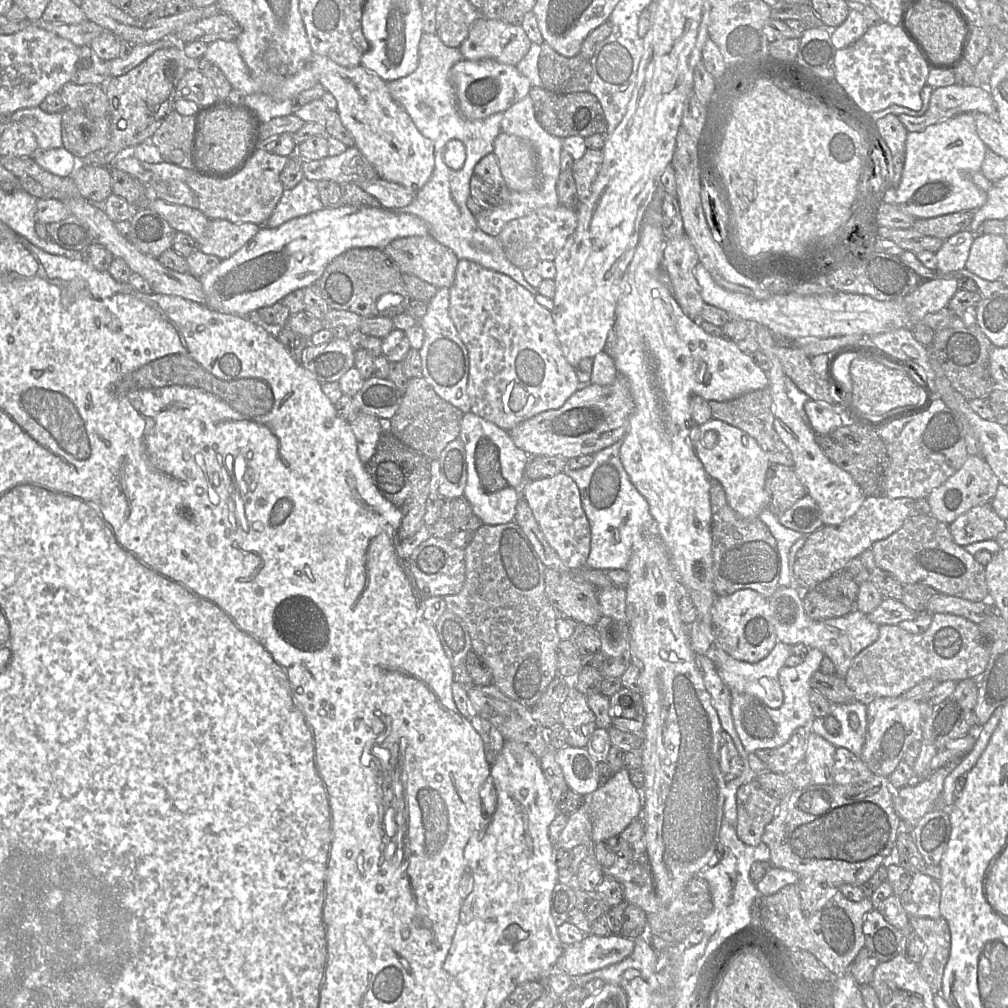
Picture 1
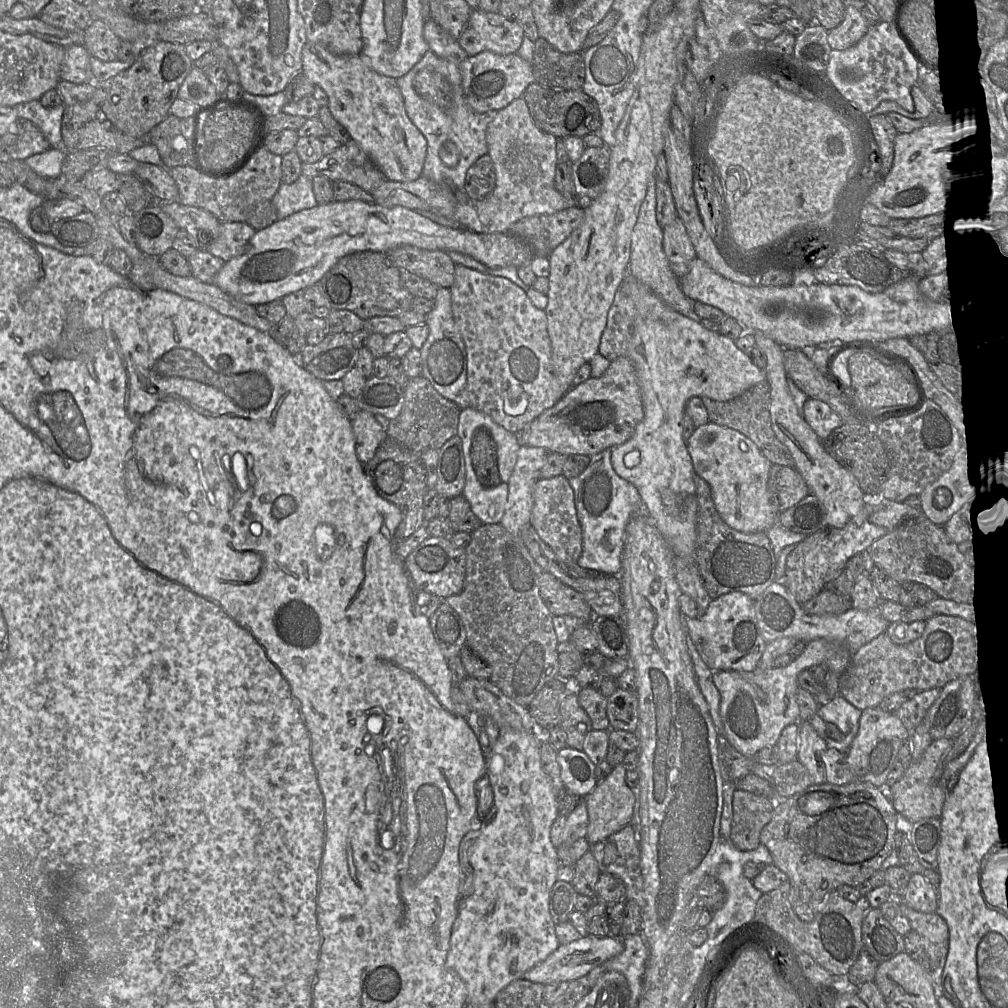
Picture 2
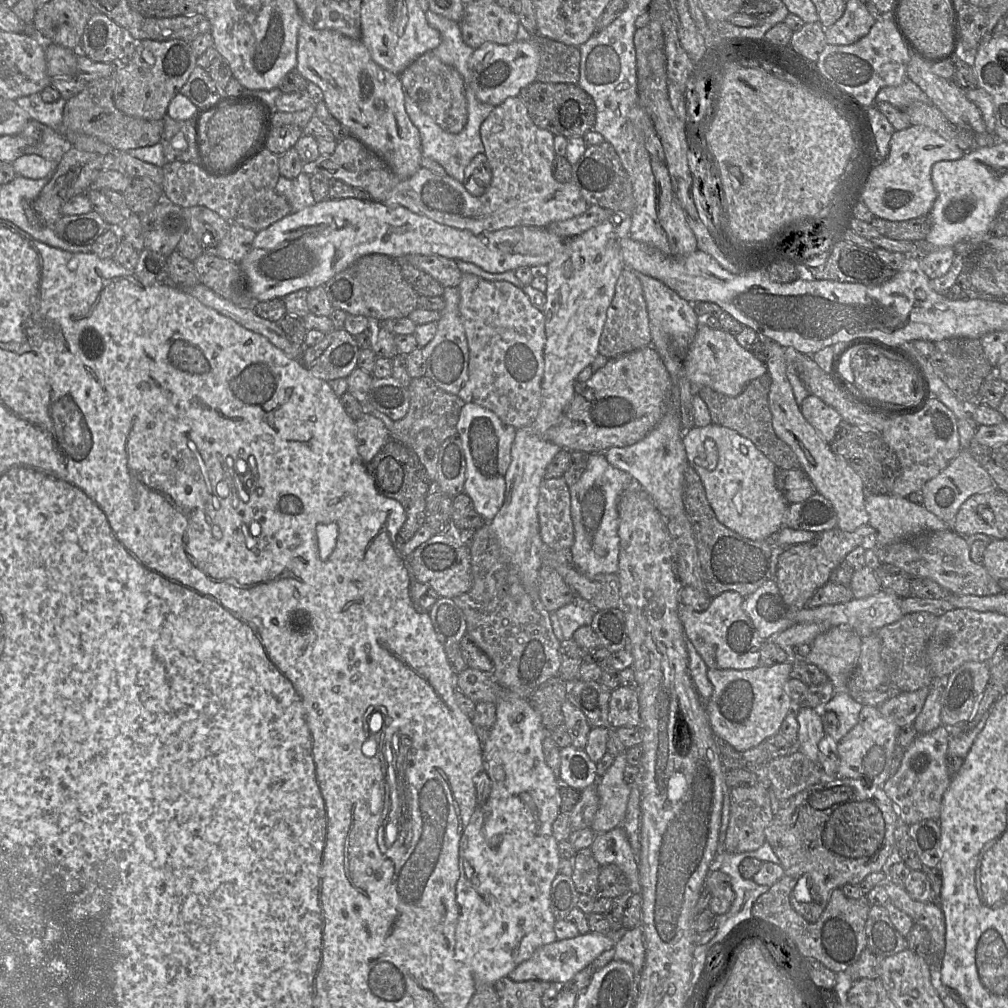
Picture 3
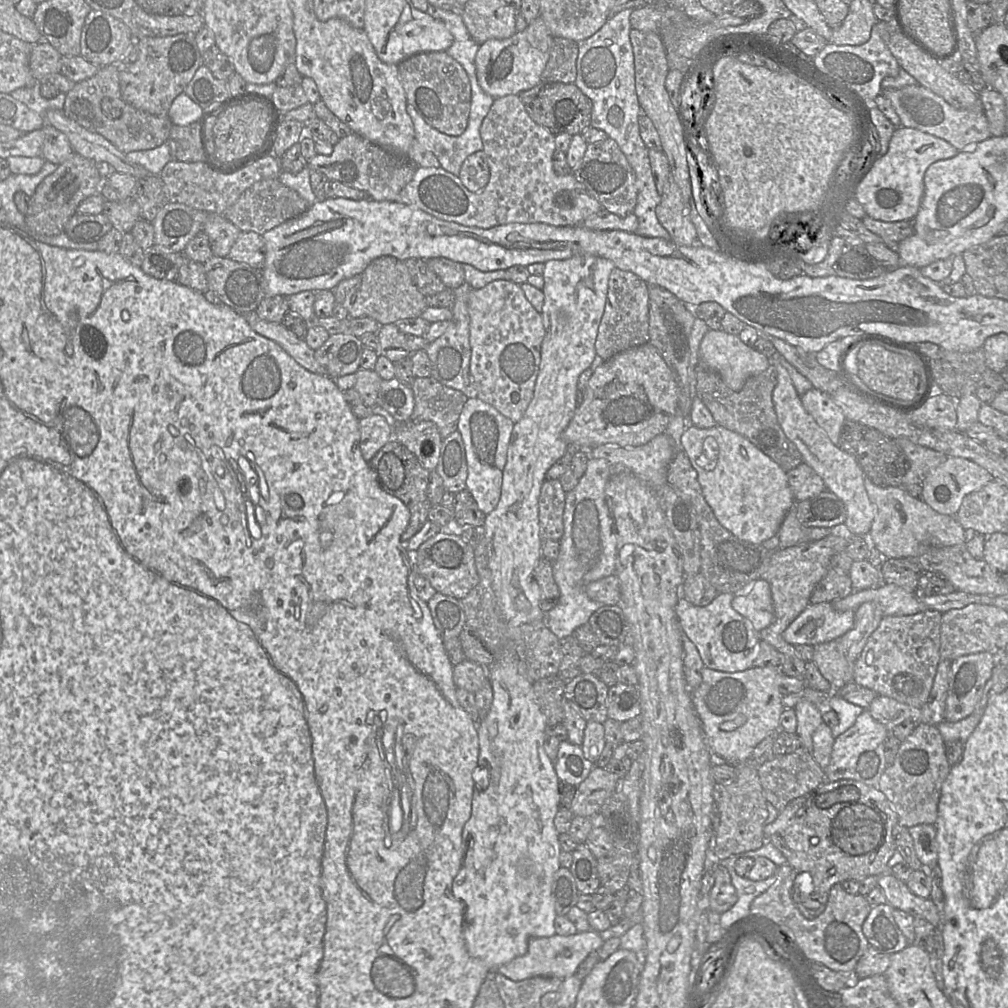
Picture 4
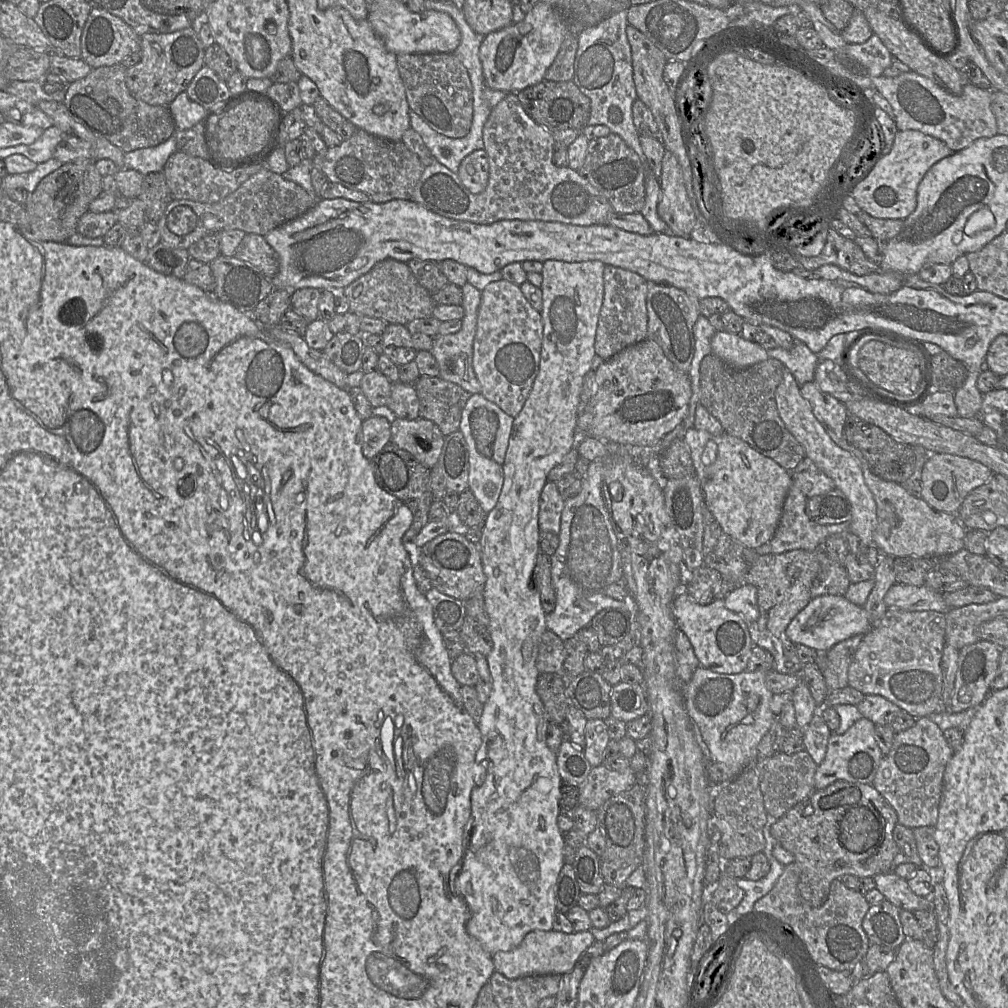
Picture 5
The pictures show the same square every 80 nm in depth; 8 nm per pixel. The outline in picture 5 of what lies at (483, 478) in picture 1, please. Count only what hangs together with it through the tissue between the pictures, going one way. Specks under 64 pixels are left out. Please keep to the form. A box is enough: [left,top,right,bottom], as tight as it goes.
[470,406,498,459]

